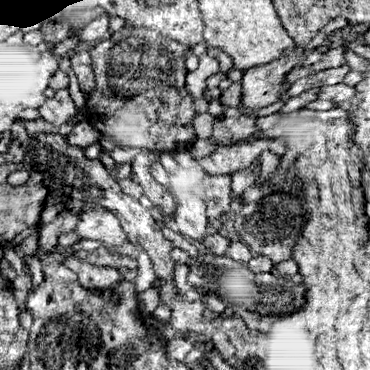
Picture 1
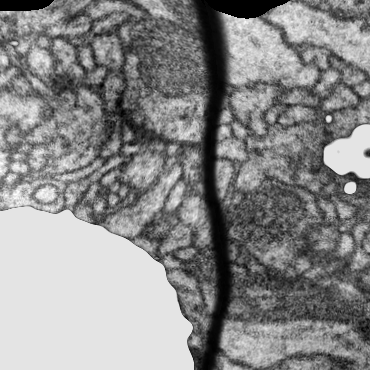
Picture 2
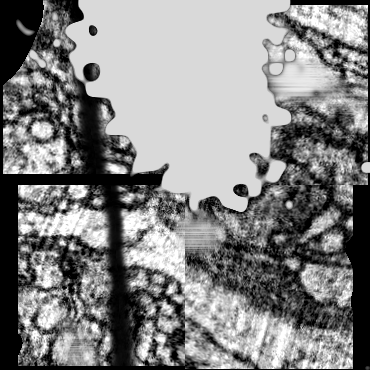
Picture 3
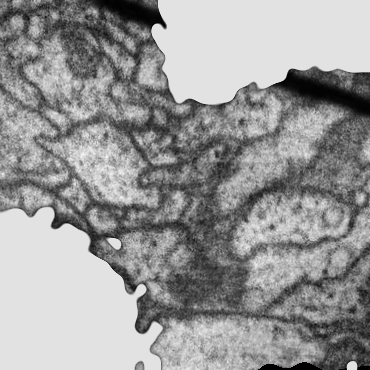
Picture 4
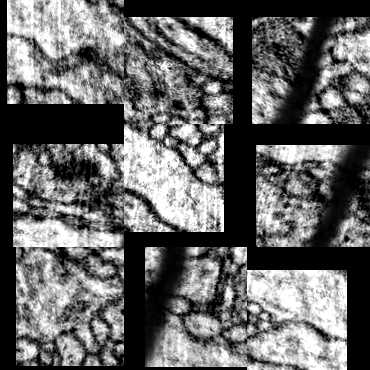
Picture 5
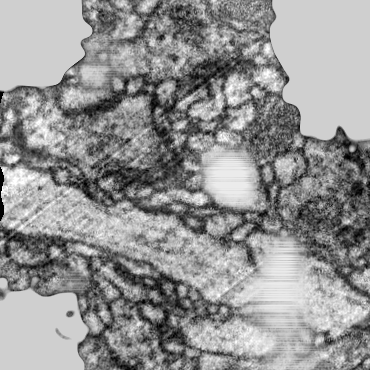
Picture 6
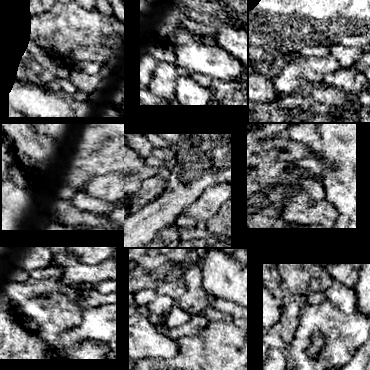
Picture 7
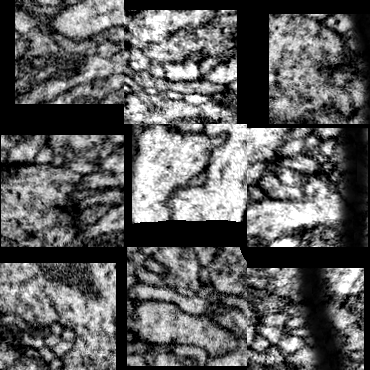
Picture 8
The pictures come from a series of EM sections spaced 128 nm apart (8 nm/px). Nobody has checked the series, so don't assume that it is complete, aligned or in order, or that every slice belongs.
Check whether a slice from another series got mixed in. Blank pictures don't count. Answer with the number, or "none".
4

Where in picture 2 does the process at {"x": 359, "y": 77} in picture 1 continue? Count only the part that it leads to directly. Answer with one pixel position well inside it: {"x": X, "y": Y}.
{"x": 342, "y": 97}

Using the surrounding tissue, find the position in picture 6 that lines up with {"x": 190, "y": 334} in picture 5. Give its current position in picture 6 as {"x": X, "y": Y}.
{"x": 243, "y": 243}

